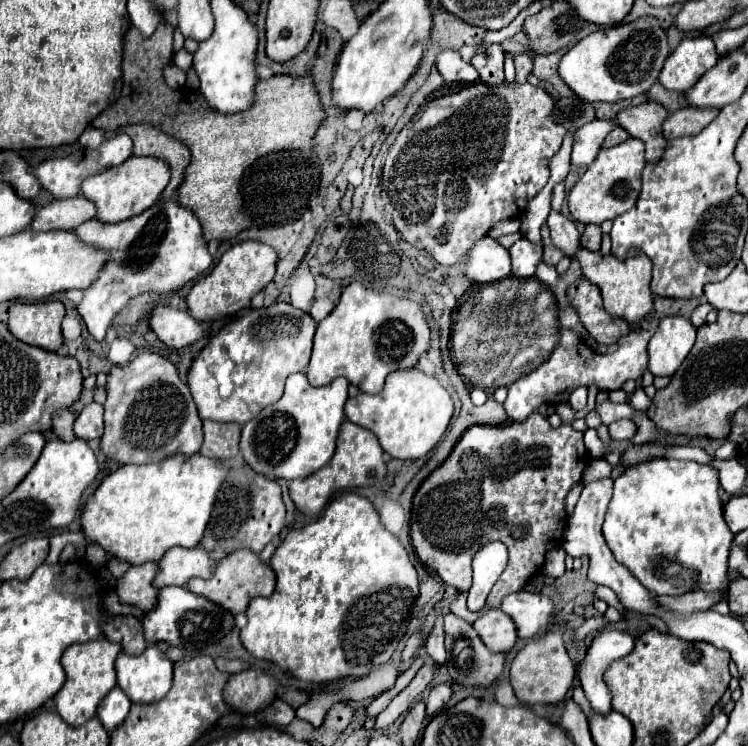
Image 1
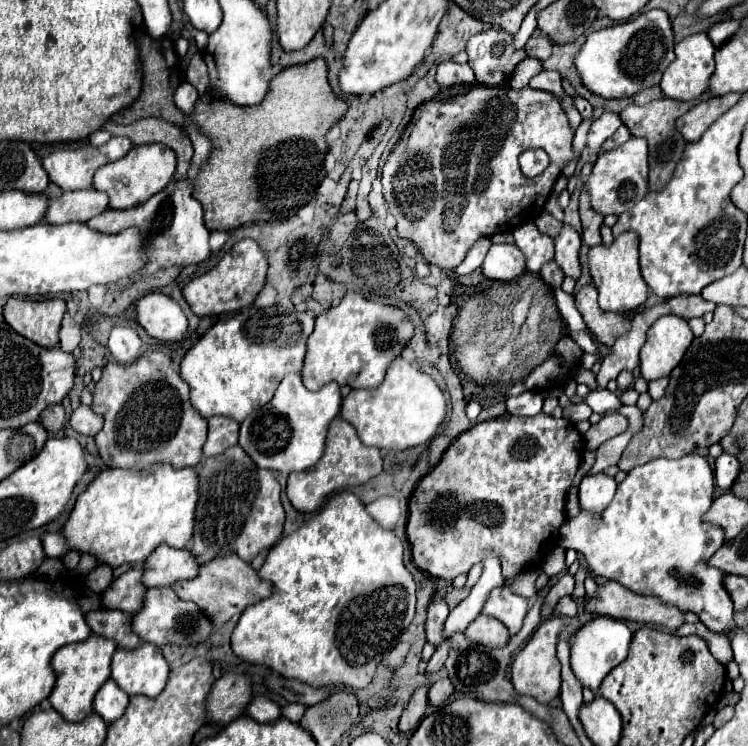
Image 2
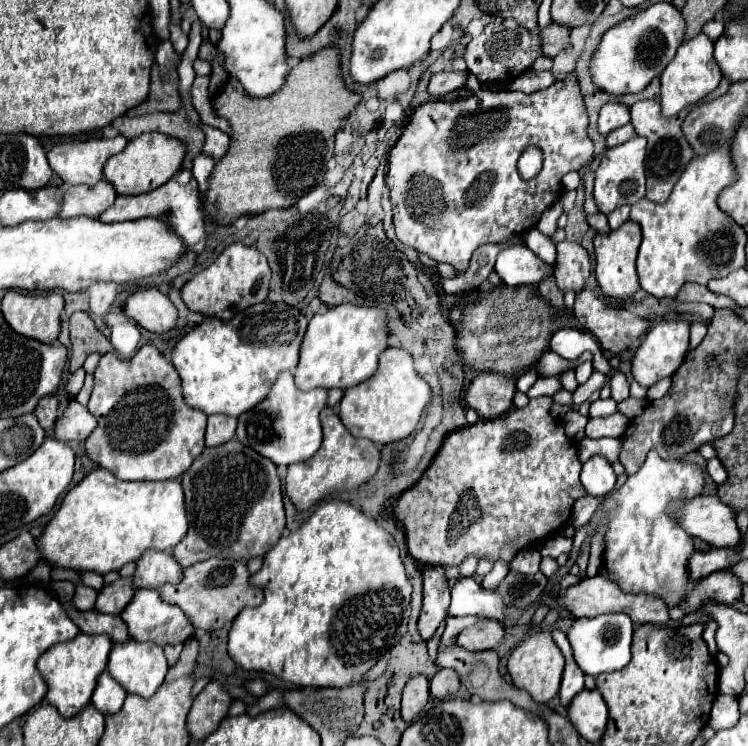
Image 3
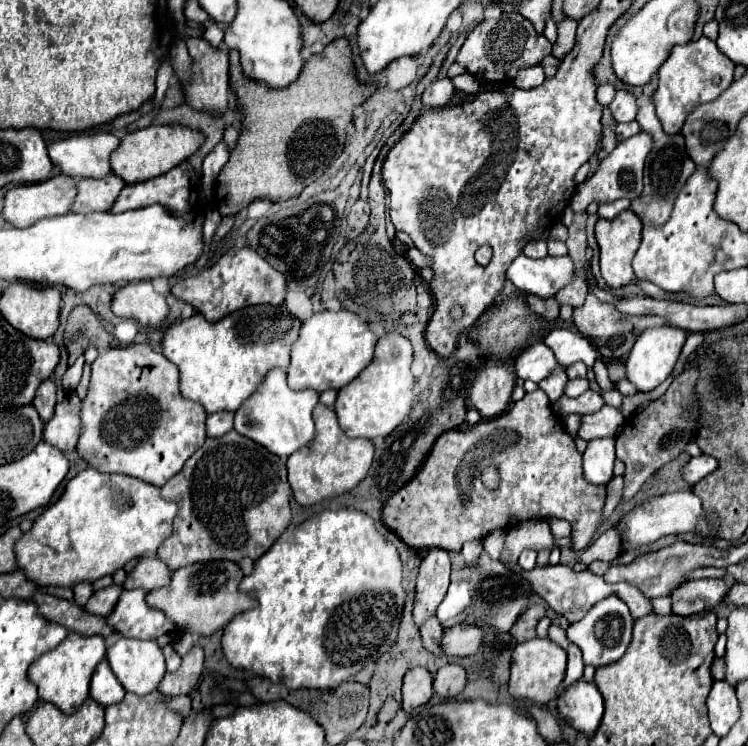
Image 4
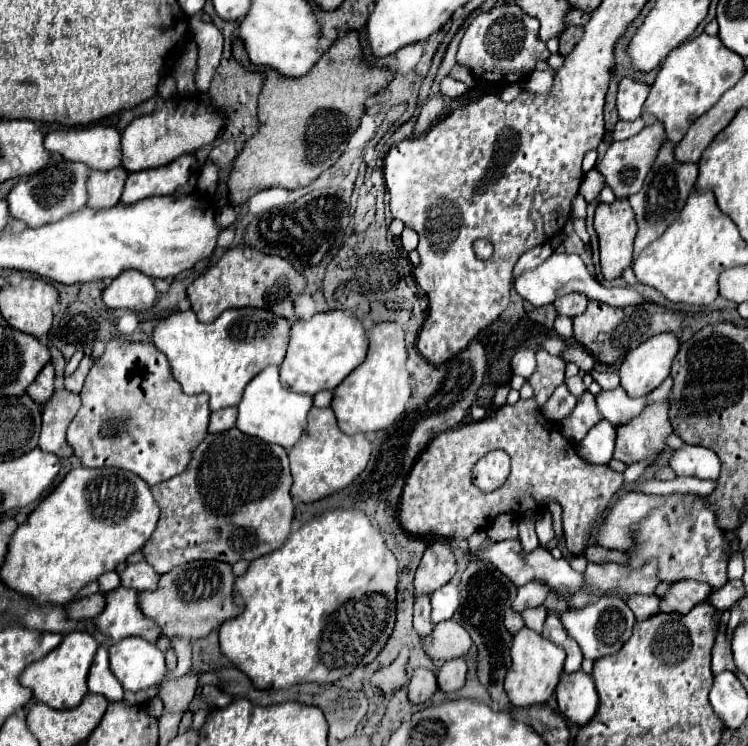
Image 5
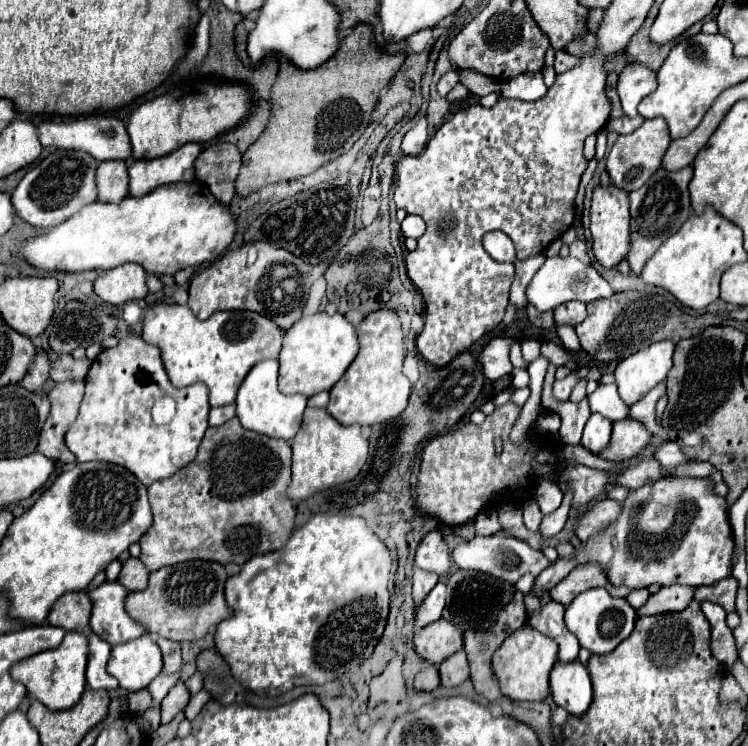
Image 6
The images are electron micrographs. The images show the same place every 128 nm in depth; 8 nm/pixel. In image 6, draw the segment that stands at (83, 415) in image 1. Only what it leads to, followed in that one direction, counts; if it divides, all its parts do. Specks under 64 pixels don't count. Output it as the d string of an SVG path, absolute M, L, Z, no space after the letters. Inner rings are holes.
M72 380L60 382L48 392L50 414L40 430L40 442L38 442L38 450L44 456L60 462L76 460L74 454L68 450L64 436L70 424L78 416L82 396L84 396L84 382L72 382Z

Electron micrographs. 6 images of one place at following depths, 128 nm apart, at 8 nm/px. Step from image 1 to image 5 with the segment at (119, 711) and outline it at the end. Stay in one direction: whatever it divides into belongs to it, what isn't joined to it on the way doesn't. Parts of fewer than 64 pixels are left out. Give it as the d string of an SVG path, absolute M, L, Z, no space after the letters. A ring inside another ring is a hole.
M100 646L100 652L96 652L96 660L92 662L92 668L88 674L88 690L92 694L106 696L110 702L124 698L124 688L108 666L108 650L102 646Z

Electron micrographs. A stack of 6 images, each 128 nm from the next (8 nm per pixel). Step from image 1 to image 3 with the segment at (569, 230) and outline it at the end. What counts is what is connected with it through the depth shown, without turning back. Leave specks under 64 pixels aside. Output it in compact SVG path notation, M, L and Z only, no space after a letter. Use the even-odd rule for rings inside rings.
M562 240L556 244L558 258L554 264L554 278L556 284L568 292L580 292L584 288L584 282L591 274L591 262L588 260L588 252L578 244L570 240Z

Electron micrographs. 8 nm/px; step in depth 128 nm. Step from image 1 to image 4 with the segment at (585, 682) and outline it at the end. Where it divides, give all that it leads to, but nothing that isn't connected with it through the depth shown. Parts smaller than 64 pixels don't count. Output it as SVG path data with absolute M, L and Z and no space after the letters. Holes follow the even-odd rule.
M610 596L608 600L602 600L600 604L596 604L596 608L592 608L592 612L588 612L580 622L570 624L566 634L568 634L568 640L582 650L584 664L600 668L600 666L614 664L624 656L632 638L632 624L634 620L628 612L628 606L616 596Z

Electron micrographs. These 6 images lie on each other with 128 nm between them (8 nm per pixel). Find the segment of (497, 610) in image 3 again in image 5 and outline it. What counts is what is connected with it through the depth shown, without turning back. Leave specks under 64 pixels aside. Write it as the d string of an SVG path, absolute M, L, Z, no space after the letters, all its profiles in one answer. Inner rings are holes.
M450 582L444 588L440 588L440 592L432 594L432 622L438 624L450 620L458 606L460 606L460 586Z

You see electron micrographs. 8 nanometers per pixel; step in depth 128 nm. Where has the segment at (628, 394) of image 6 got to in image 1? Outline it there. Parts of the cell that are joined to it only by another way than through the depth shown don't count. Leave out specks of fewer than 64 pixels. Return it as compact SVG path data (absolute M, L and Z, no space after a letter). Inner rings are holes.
M666 316L648 342L648 370L654 376L672 376L696 340L696 328L688 318Z

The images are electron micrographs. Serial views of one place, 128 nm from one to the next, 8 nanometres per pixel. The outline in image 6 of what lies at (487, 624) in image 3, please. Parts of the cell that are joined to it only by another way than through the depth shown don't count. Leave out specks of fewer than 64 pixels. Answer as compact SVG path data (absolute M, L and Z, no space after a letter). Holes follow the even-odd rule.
M442 618L436 624L424 626L420 634L414 636L414 646L424 660L440 664L464 648L464 634L452 622Z

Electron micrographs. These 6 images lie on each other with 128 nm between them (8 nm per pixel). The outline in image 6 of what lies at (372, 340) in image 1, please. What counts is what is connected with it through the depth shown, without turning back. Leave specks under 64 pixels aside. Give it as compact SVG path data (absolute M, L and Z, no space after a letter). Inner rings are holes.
M318 312L312 316L302 316L284 334L278 376L280 392L312 396L322 390L330 390L348 370L356 354L358 354L356 328L342 314L336 312L330 316L326 312Z

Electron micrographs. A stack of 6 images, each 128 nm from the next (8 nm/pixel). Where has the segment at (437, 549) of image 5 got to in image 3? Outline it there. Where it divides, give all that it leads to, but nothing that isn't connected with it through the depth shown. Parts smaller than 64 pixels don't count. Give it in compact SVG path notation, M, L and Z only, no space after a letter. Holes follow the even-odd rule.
M424 568L424 606L418 620L418 630L424 640L430 640L438 626L446 620L450 606L450 588L444 568Z

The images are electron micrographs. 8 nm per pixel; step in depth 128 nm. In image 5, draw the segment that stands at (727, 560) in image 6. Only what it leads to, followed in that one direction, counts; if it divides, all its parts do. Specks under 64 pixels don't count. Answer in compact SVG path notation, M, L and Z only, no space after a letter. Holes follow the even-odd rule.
M672 494L672 500L664 508L658 508L640 524L640 544L630 548L628 566L644 564L644 560L660 560L658 576L662 582L678 582L678 580L700 580L708 582L714 588L722 588L726 584L726 548L724 532L716 528L714 510L704 504L704 498L696 498L696 504L688 512L684 512L684 504L680 504L680 494ZM526 584L522 588L518 588L518 596L512 602L512 610L514 612L524 612L526 608L536 608L544 602L544 598L548 596L548 588L544 588L544 584Z

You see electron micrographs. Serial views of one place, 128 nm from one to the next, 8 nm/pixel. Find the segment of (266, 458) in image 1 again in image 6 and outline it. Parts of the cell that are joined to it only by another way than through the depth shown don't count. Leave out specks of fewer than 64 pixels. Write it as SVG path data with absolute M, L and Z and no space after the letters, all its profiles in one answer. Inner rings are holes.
M262 360L260 364L256 364L256 368L248 372L248 376L244 378L244 384L240 386L240 392L236 398L236 416L246 430L290 442L300 430L302 414L306 410L306 398L300 394L294 394L294 396L282 394L278 390L276 378L278 378L278 360Z

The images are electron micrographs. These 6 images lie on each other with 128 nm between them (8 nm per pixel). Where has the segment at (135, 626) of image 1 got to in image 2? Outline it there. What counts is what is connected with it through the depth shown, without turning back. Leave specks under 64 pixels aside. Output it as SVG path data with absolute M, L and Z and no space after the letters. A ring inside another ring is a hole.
M92 610L86 614L86 622L94 634L114 640L124 650L134 650L140 638L132 630L132 614L122 610Z

